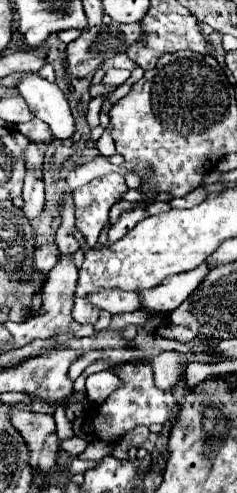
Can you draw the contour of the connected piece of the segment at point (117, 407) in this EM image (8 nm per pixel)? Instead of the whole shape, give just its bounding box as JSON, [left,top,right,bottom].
[90,362,176,442]

